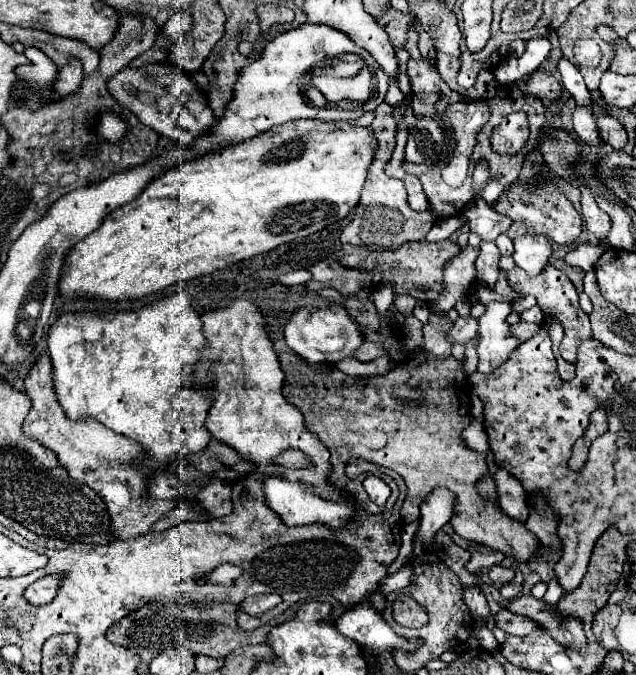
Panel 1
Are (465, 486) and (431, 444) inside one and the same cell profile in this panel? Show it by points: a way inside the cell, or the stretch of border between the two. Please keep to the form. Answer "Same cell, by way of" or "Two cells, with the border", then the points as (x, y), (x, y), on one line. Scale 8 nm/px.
Same cell, by way of (456, 487)

